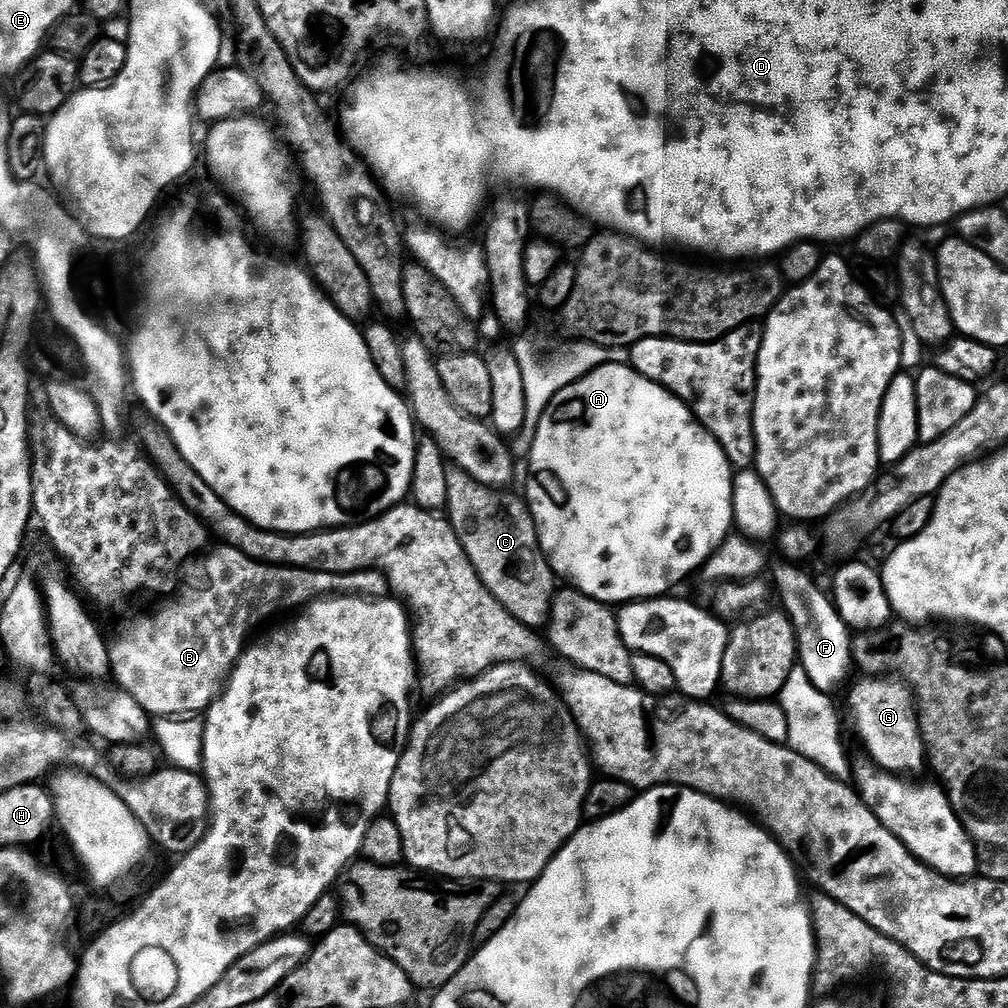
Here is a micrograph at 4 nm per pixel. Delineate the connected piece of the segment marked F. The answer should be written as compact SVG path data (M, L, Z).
M783 562L776 565L772 574L774 582L783 605L783 611L795 627L797 638L797 655L801 668L806 670L807 677L823 692L833 693L834 688L845 678L850 666L854 660L854 640L851 629L845 623L844 619L838 614L836 605L832 598L820 590L816 584L813 575L806 574L799 565L792 562Z

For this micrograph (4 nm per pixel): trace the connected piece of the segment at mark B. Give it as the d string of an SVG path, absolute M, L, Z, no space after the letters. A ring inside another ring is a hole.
M219 546L212 553L209 554L205 560L203 558L196 558L187 565L186 571L188 573L184 576L184 585L180 588L180 597L177 600L172 600L165 606L161 612L156 612L153 616L148 616L145 620L136 620L128 629L125 630L117 644L113 643L110 648L110 672L114 677L115 683L121 688L124 688L126 694L130 694L138 706L147 713L149 717L159 718L162 716L175 716L177 718L183 717L185 714L200 714L207 709L208 705L220 695L225 683L226 677L232 668L235 667L240 653L246 646L246 641L249 639L248 631L255 626L259 620L264 620L267 616L272 616L275 612L280 612L283 608L288 608L291 604L295 606L302 606L306 604L311 598L317 597L319 594L359 594L374 598L377 596L384 596L389 593L388 580L384 573L375 570L361 570L358 572L310 572L307 568L290 568L287 566L277 566L274 564L263 564L259 560L242 554L242 550L237 548L230 548L227 546Z

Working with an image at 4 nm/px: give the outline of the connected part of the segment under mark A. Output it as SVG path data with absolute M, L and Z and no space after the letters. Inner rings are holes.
M627 363L604 364L575 380L570 386L558 390L534 426L532 449L528 452L528 496L526 503L538 530L540 545L548 565L565 585L577 588L582 594L609 606L619 606L629 600L648 600L665 595L671 584L684 580L699 569L712 551L733 531L732 481L734 469L726 458L722 446L696 421L692 409L668 391L650 382Z

